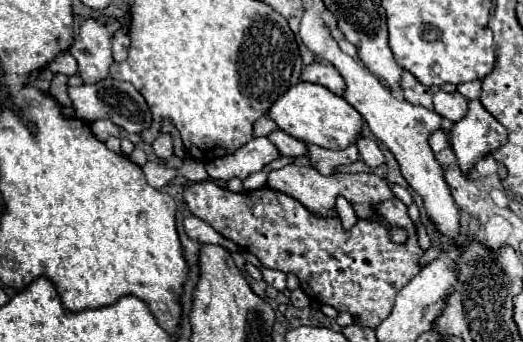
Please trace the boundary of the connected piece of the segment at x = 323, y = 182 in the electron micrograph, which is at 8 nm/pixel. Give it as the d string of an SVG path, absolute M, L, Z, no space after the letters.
M286 165L282 169L270 171L268 175L268 185L276 191L282 191L290 197L294 197L296 201L300 201L310 213L320 215L320 217L336 217L338 213L336 209L336 199L342 195L346 197L346 201L354 207L354 213L358 219L372 219L376 217L376 209L374 205L388 201L394 197L390 185L372 173L354 173L354 175L344 175L344 173L334 173L330 177L320 175L318 171L314 171L314 167L306 165L306 167L298 167L298 165Z

